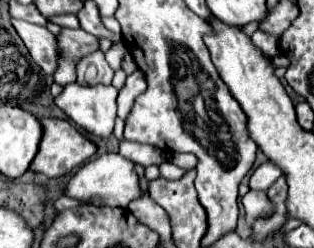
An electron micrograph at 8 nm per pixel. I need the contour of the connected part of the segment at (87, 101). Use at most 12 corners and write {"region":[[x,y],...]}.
{"region":[[69,83],[55,97],[81,129],[109,137],[113,85]]}

